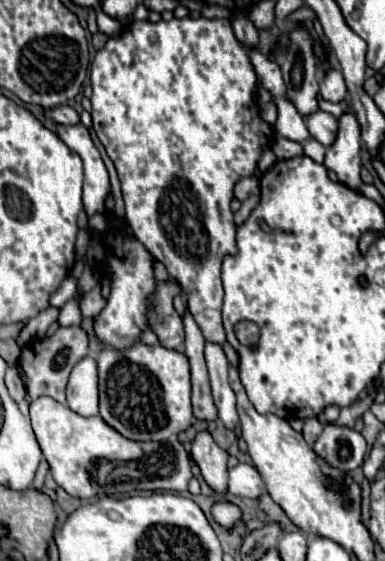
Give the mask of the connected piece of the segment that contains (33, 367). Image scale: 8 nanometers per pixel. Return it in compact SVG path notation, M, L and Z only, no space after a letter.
M80 326L58 328L50 338L42 338L42 340L22 348L20 370L24 376L28 396L32 400L36 400L38 396L50 396L56 402L64 402L64 390L66 390L70 370L84 356L88 356L88 334Z

